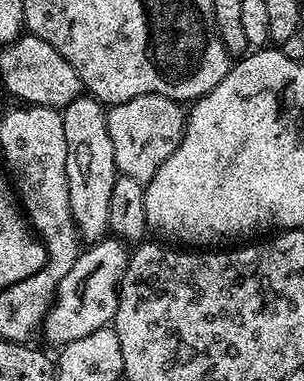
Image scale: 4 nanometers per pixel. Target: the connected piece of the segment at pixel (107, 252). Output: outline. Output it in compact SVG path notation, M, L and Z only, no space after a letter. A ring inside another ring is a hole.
M101 238L89 243L81 251L80 257L70 266L66 278L58 282L56 294L48 313L42 321L42 336L55 346L63 346L70 342L78 342L78 338L86 338L86 334L94 334L94 330L109 327L116 319L118 298L120 297L120 280L128 265L130 255L125 241L119 238Z

